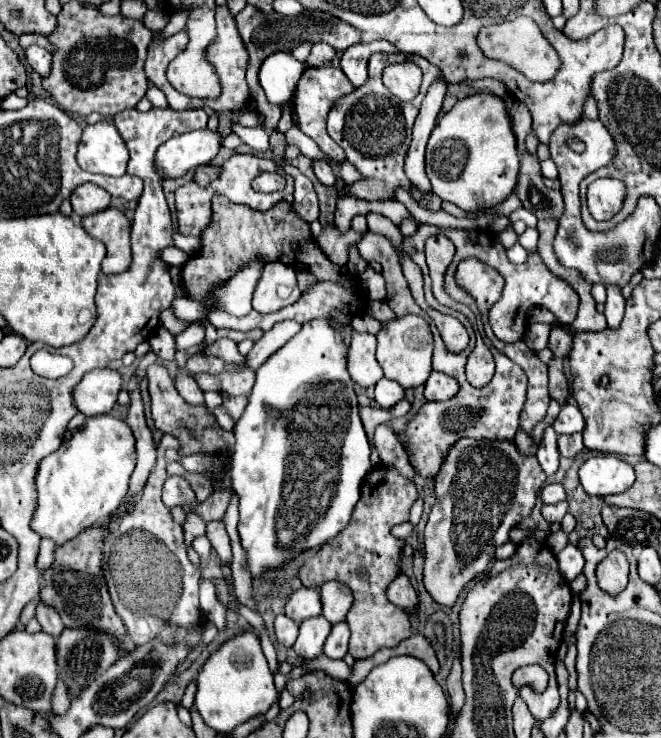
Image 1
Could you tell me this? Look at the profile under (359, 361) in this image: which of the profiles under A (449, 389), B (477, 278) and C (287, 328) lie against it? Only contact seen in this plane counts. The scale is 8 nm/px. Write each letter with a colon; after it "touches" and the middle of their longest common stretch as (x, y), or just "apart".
A: apart
B: apart
C: apart

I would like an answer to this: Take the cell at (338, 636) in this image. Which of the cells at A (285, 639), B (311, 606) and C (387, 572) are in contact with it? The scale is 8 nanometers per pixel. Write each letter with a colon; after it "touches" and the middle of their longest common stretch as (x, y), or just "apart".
A: apart
B: apart
C: touches (350, 634)

